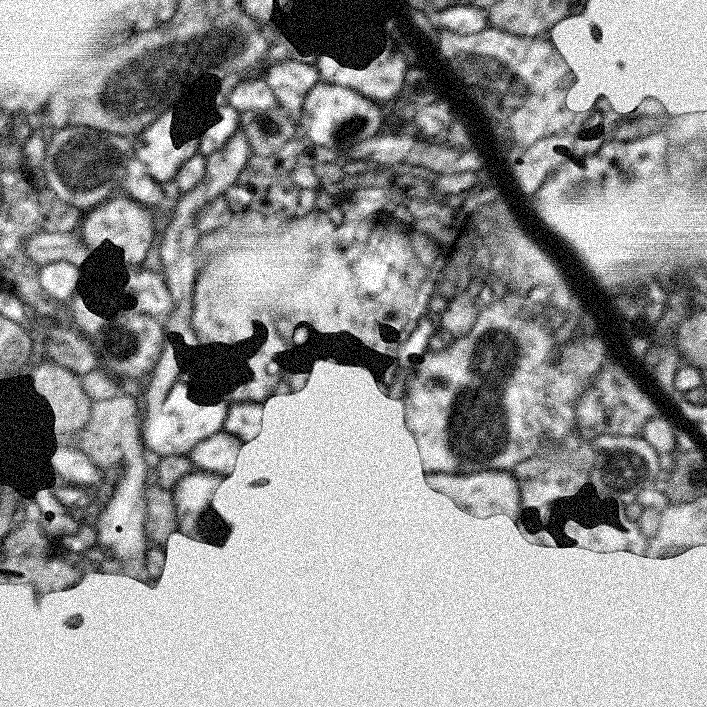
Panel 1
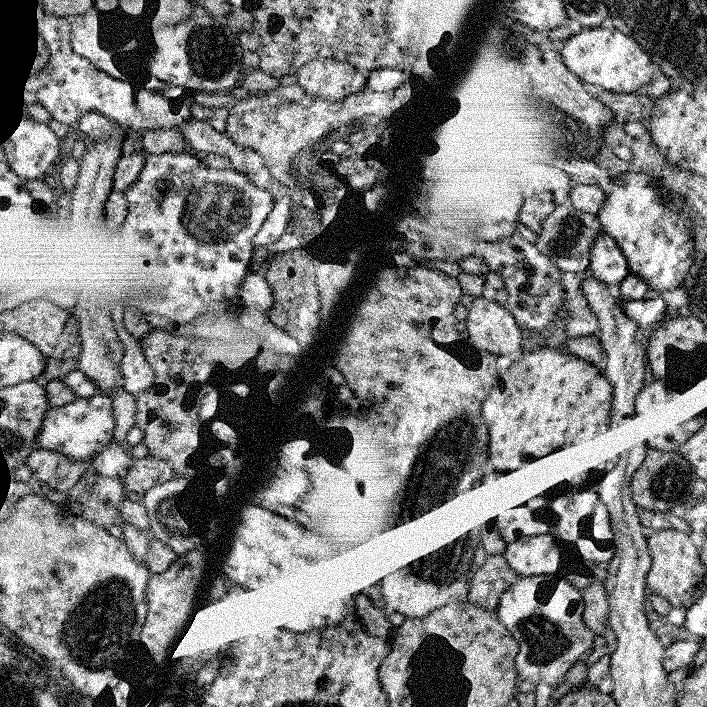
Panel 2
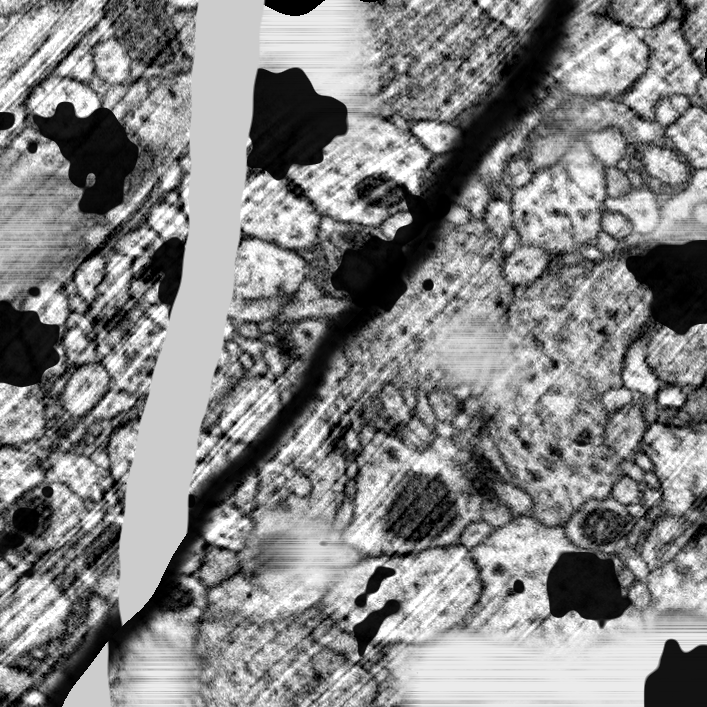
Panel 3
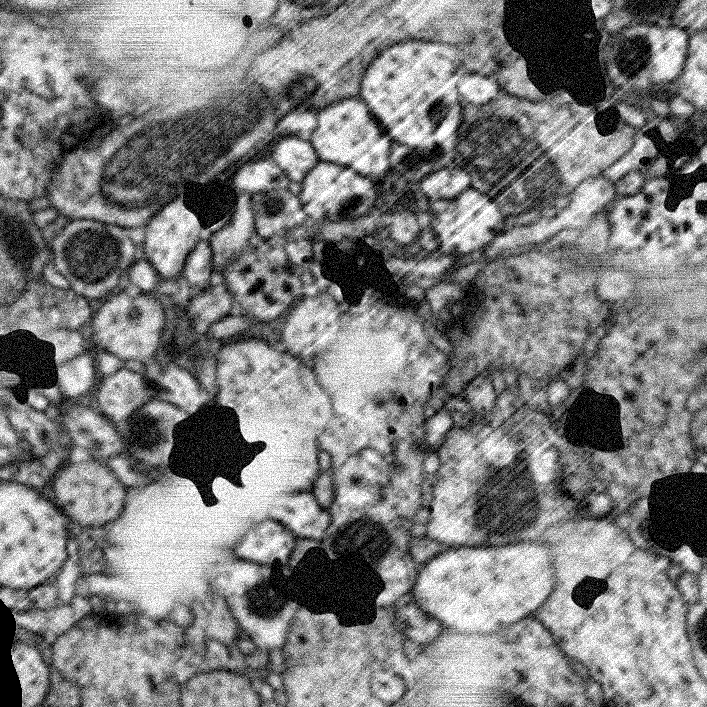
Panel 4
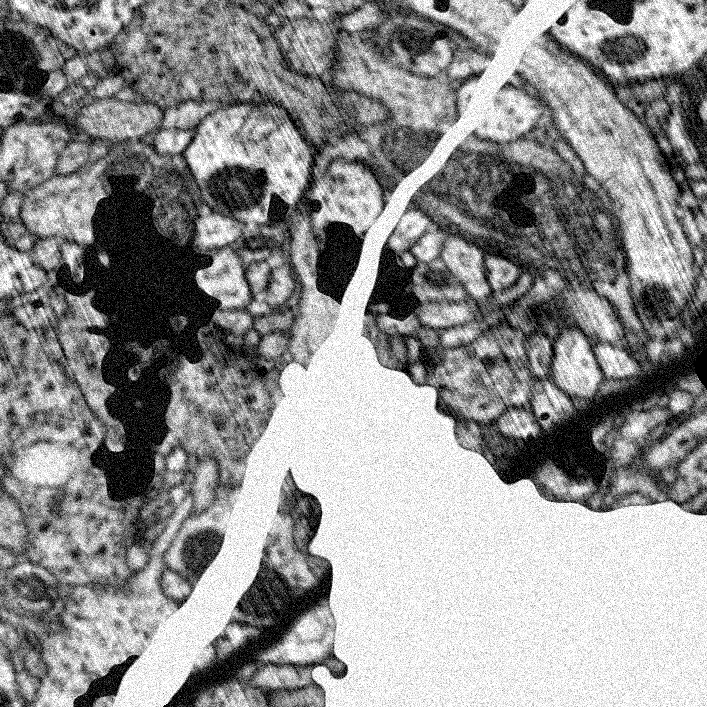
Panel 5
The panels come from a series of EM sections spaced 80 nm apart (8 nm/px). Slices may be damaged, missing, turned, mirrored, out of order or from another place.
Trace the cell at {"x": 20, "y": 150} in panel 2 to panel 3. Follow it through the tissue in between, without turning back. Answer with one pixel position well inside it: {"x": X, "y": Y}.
{"x": 703, "y": 141}

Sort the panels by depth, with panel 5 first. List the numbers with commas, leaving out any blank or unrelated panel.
5, 3, 4, 1, 2

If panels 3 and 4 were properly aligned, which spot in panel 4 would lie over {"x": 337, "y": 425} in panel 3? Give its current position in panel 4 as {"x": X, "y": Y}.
{"x": 424, "y": 421}

